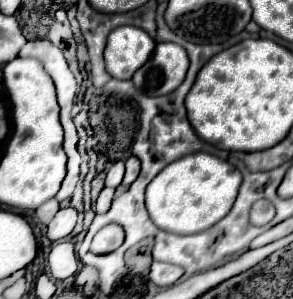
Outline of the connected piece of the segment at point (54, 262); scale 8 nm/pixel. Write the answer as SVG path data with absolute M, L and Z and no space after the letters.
M61 241L55 243L49 253L49 267L55 279L67 279L77 271L77 255L75 255L75 243L73 241Z

